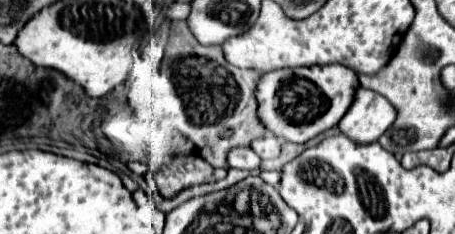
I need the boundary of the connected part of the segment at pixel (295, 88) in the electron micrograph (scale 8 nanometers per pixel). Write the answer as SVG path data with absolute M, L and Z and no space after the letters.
M311 65L269 71L257 81L257 115L273 135L291 143L307 143L315 135L339 123L339 119L347 113L357 87L357 75L345 65Z

